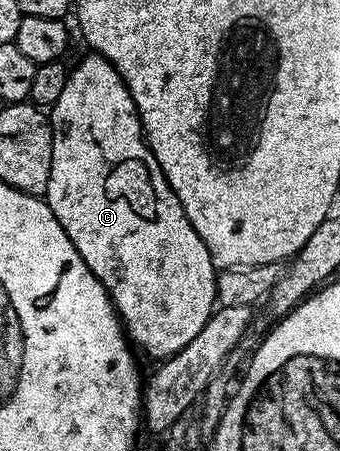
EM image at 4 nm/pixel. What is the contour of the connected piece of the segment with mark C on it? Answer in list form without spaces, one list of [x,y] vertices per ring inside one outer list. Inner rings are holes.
[[[89,53],[86,59],[81,59],[77,63],[77,68],[72,68],[67,77],[67,85],[63,85],[63,94],[59,96],[59,101],[51,109],[51,122],[53,125],[53,148],[51,149],[51,181],[47,181],[47,193],[44,200],[48,203],[51,213],[63,225],[67,237],[71,237],[71,245],[83,257],[85,264],[95,273],[95,277],[105,286],[109,292],[109,297],[113,301],[113,307],[117,310],[121,320],[121,326],[125,328],[125,334],[138,348],[142,347],[151,358],[156,361],[164,361],[170,355],[179,353],[197,334],[203,325],[213,316],[215,304],[217,303],[216,281],[218,268],[213,266],[213,258],[203,245],[199,233],[195,233],[193,220],[187,217],[179,197],[171,189],[159,161],[151,153],[148,143],[145,142],[145,133],[141,118],[137,115],[137,106],[123,81],[123,77],[113,66],[111,61],[107,61],[102,55]]]

